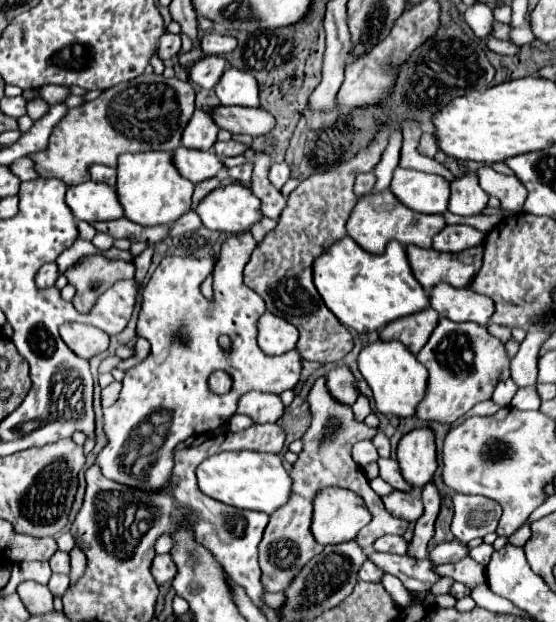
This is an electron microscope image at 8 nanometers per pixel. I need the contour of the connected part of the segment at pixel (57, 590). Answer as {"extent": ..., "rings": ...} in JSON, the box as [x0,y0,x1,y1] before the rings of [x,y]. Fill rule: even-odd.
{"extent":[48,574,70,596],"rings":[[[52,574],[50,582],[48,582],[48,588],[50,588],[50,592],[54,596],[62,596],[64,590],[68,590],[68,582],[70,582],[68,576],[64,576],[64,574]]]}

